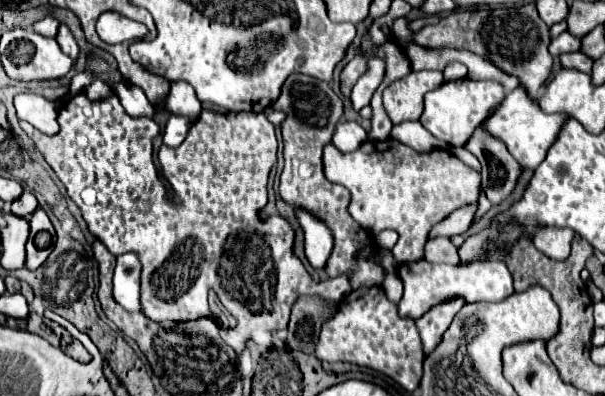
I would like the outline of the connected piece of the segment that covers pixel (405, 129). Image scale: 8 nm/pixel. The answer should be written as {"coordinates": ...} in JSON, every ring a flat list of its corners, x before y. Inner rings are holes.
{"coordinates":[[403,121,403,123,395,125,390,137,403,141,405,145,409,145,411,149,415,149,419,153,429,153,429,149,447,149,447,151,451,151,451,145,445,145,445,143,437,141,419,121]]}

